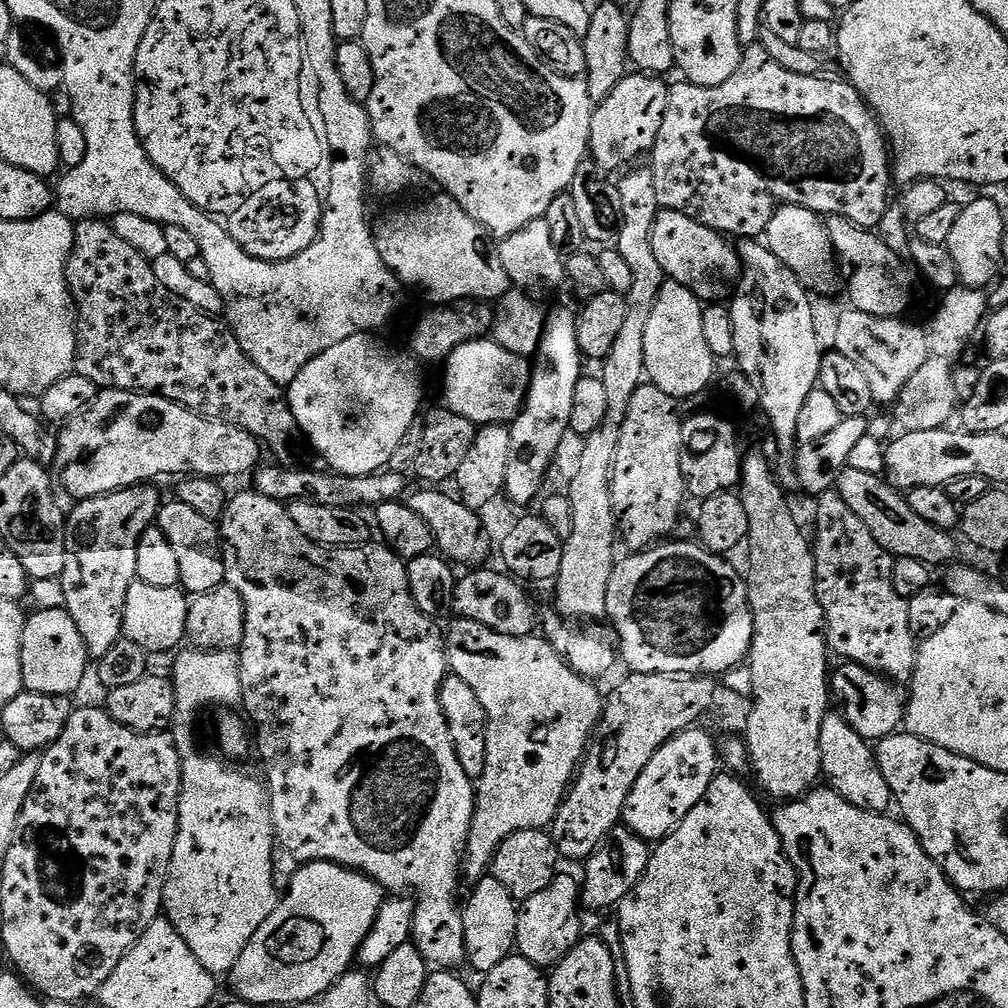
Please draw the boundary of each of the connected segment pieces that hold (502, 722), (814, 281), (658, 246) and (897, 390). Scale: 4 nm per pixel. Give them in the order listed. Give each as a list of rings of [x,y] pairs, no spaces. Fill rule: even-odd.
[[[459,618],[452,622],[452,629],[446,632],[448,667],[451,675],[462,678],[462,682],[478,694],[478,702],[482,702],[482,710],[486,710],[488,719],[486,766],[474,788],[476,809],[462,865],[463,879],[475,882],[491,869],[498,846],[510,838],[510,834],[531,828],[544,830],[555,820],[587,753],[592,733],[596,731],[600,713],[604,711],[604,700],[602,692],[600,696],[599,690],[592,685],[595,683],[589,677],[579,676],[543,635],[507,636],[478,622]]]
[[[783,204],[770,218],[766,233],[768,249],[800,279],[805,288],[816,294],[832,294],[836,288],[838,257],[828,236],[827,223],[820,213],[802,206]]]
[[[661,210],[652,223],[652,245],[654,258],[658,258],[658,266],[665,277],[674,280],[684,287],[688,287],[701,302],[715,301],[724,291],[733,287],[734,281],[740,275],[740,258],[735,247],[731,248],[729,241],[721,233],[708,228],[702,222],[690,218],[686,214]]]
[[[853,308],[843,309],[833,347],[862,367],[862,372],[869,379],[872,401],[878,406],[893,405],[932,352],[923,327],[920,329],[899,317],[874,316]]]

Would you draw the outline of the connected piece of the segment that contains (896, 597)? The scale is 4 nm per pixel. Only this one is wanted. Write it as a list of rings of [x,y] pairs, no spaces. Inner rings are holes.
[[[824,492],[815,504],[816,593],[824,611],[824,631],[829,649],[835,655],[837,652],[841,661],[861,664],[901,686],[907,685],[914,674],[918,641],[910,634],[910,621],[906,615],[908,601],[900,597],[898,590],[894,590],[893,557],[876,541],[874,534],[866,530],[866,522],[862,522],[862,518],[858,518],[858,514],[854,514],[846,502],[842,502],[839,492]]]

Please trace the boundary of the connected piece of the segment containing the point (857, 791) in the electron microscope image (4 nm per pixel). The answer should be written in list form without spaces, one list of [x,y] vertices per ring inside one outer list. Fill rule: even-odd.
[[[836,710],[829,711],[822,722],[820,770],[827,787],[846,798],[850,806],[881,814],[887,813],[888,807],[893,807],[894,797],[886,778],[882,778],[873,745],[861,738],[848,719]]]

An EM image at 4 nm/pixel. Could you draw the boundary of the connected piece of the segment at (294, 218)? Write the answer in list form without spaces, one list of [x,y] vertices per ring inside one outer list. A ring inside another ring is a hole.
[[[276,176],[273,180],[264,180],[245,197],[232,212],[226,208],[217,216],[221,226],[226,232],[242,246],[245,252],[251,254],[256,260],[265,262],[279,262],[291,260],[293,256],[305,252],[311,244],[317,243],[322,232],[322,196],[308,196],[308,194],[294,194],[294,204],[288,202],[288,186],[284,176]]]

